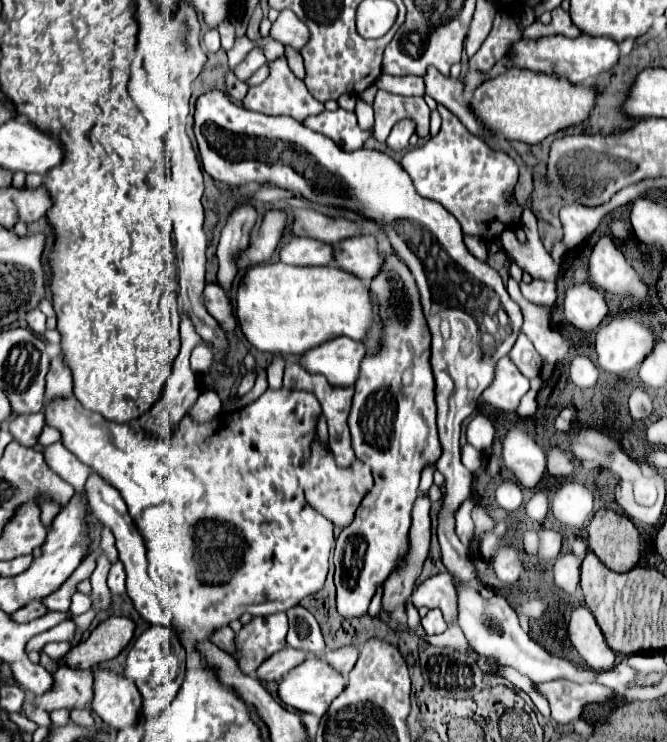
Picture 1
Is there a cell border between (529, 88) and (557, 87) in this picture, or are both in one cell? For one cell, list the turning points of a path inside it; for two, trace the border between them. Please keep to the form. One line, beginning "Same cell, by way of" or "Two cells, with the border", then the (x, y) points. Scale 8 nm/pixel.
Same cell, by way of (543, 89)

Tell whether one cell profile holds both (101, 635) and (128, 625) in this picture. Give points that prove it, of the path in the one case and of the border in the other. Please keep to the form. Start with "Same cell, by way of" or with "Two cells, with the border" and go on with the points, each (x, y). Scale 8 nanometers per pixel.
Same cell, by way of (114, 628)

